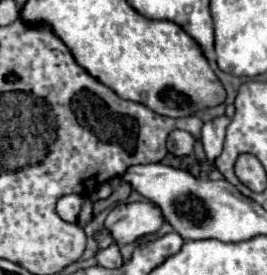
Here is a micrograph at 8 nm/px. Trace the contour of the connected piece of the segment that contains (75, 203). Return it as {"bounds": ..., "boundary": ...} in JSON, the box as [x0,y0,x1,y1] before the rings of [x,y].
{"bounds":[57,195,83,223],"boundary":[[[65,195],[57,201],[57,213],[63,221],[67,223],[77,223],[79,217],[79,209],[81,209],[83,197],[81,195]]]}

